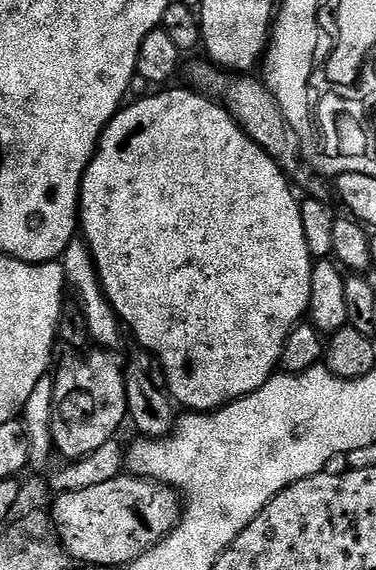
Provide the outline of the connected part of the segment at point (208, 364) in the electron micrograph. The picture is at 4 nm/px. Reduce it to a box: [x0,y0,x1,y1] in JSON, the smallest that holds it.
[78,88,314,412]

